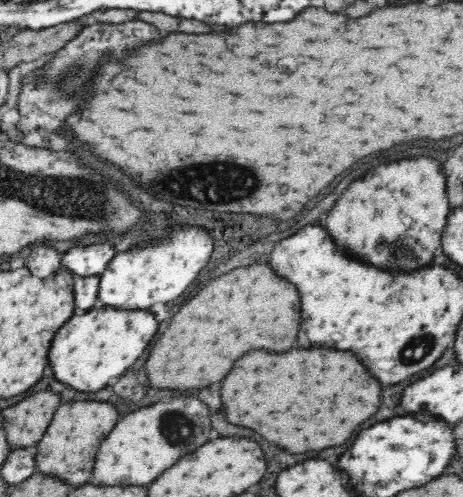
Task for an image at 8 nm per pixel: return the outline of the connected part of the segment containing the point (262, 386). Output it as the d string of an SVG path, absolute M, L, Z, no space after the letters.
M292 348L282 354L250 350L226 376L222 400L226 418L232 424L252 428L268 442L300 454L344 444L362 422L376 414L380 406L380 382L372 378L352 352L328 348Z

